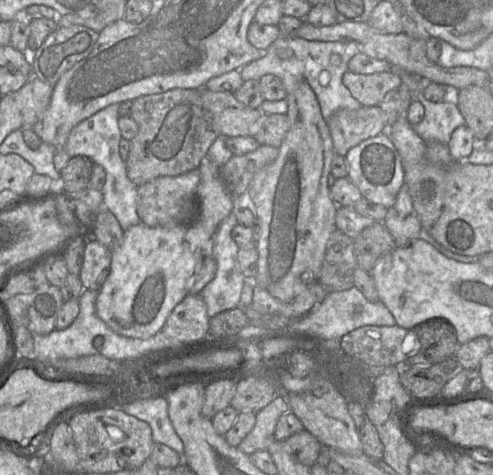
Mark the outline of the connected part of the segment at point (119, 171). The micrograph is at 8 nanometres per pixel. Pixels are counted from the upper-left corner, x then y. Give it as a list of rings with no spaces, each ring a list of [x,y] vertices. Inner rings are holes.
[[[119,103],[112,104],[105,109],[97,112],[93,116],[85,119],[76,125],[70,132],[68,139],[64,145],[64,150],[70,157],[84,156],[91,159],[95,165],[100,165],[106,172],[106,183],[102,190],[103,193],[103,208],[110,211],[120,223],[123,231],[131,226],[141,223],[137,212],[137,194],[138,186],[136,186],[127,176],[126,162],[120,156],[120,142],[122,135],[118,126],[119,120]]]

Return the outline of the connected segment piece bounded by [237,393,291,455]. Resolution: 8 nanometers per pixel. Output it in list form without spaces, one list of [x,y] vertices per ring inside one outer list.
[[[279,393],[265,408],[256,413],[256,423],[251,432],[237,448],[247,455],[259,450],[266,450],[275,440],[274,434],[279,418],[291,411],[285,395]]]

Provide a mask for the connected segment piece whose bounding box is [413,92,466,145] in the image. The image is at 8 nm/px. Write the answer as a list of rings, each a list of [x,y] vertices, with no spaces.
[[[417,92],[415,99],[424,106],[425,115],[421,122],[413,125],[413,128],[425,142],[448,145],[454,130],[466,125],[453,96],[441,102],[431,102],[422,92]]]

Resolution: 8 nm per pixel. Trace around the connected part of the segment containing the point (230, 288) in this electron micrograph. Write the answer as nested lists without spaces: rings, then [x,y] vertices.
[[[230,213],[220,224],[211,242],[210,255],[216,261],[216,274],[199,293],[207,305],[209,318],[238,307],[247,280],[238,263],[239,247],[231,236],[237,224],[235,214]]]

